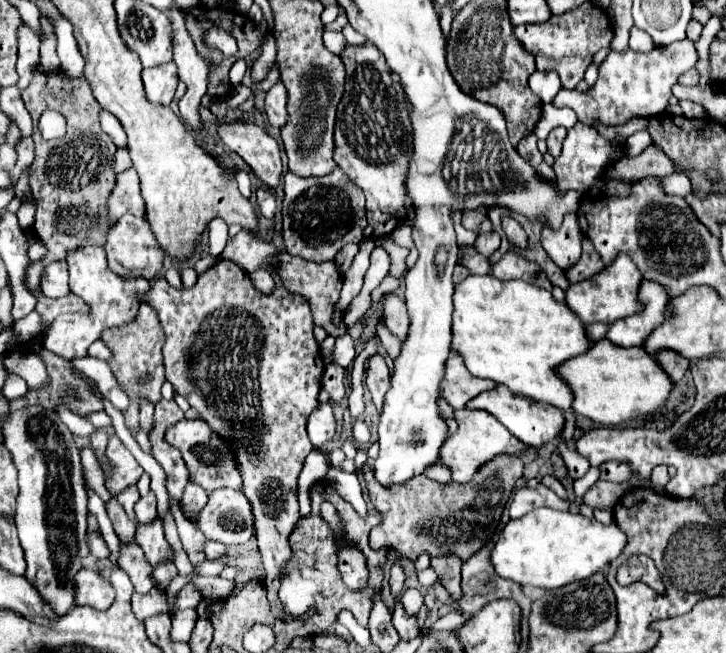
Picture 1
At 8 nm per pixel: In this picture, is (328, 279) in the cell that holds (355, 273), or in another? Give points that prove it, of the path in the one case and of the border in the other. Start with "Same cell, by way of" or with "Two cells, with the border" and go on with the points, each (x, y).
Two cells, with the border (342, 275), (343, 286), (341, 289), (340, 301), (338, 302), (336, 313), (333, 317), (333, 321), (335, 323), (340, 323), (343, 320)

